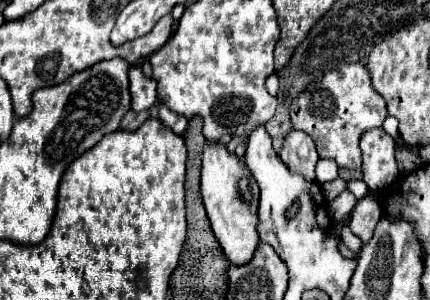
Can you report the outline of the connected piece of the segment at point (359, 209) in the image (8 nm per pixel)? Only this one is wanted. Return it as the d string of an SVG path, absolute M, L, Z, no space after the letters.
M366 196L366 198L362 198L362 200L356 202L348 226L366 244L372 238L376 222L380 220L380 216L382 216L382 212L380 212L378 198L376 196L374 198Z

